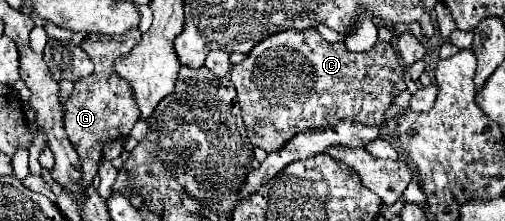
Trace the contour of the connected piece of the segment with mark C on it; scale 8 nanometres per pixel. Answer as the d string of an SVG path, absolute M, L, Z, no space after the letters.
M315 28L285 30L261 40L241 64L231 68L229 78L237 90L247 136L253 146L259 146L265 152L279 150L301 130L337 126L341 118L353 118L353 122L361 122L365 126L379 126L385 120L385 112L393 106L393 100L407 88L403 82L403 68L391 44L377 42L373 50L355 54L349 52L343 42L325 42Z

